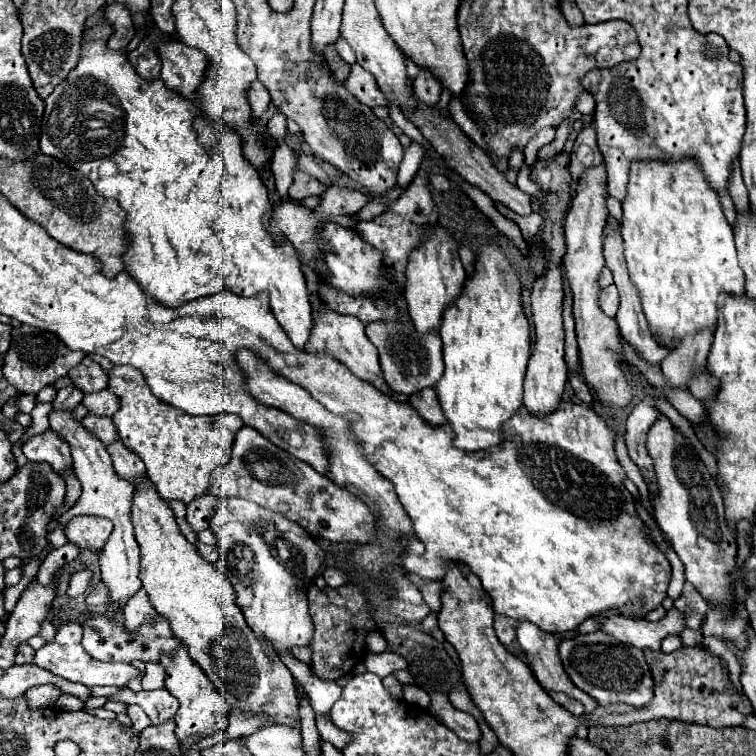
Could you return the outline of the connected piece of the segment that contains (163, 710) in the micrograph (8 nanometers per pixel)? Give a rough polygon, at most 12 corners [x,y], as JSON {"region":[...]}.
{"region":[[122,688],[108,700],[138,704],[152,724],[174,718],[178,702],[166,690]]}

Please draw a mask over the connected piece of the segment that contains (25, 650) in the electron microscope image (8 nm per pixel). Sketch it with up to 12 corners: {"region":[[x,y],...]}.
{"region":[[22,644],[16,654],[16,664],[32,664],[34,650]]}

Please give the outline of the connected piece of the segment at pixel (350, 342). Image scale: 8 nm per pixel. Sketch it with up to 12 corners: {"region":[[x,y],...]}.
{"region":[[314,312],[306,352],[342,362],[398,402],[358,318]]}

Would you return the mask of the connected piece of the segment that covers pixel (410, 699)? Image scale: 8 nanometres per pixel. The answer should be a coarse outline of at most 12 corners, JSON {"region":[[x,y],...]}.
{"region":[[415,684],[403,685],[405,702],[427,709],[429,695]]}

